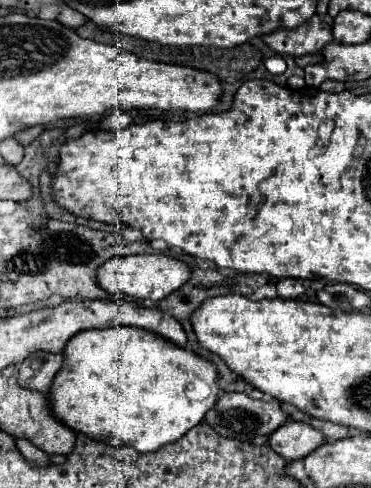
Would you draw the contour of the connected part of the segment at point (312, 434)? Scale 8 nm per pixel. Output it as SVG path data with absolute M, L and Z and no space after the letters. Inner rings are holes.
M288 420L282 428L276 428L268 436L268 446L276 450L284 460L298 460L308 456L324 442L324 434L306 422Z

